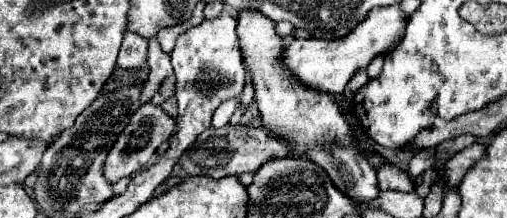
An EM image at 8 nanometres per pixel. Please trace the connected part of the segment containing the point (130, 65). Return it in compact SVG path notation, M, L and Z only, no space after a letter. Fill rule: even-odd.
M125 33L123 45L117 57L117 67L127 69L127 71L139 71L147 67L147 49L149 41L135 35L135 33Z

